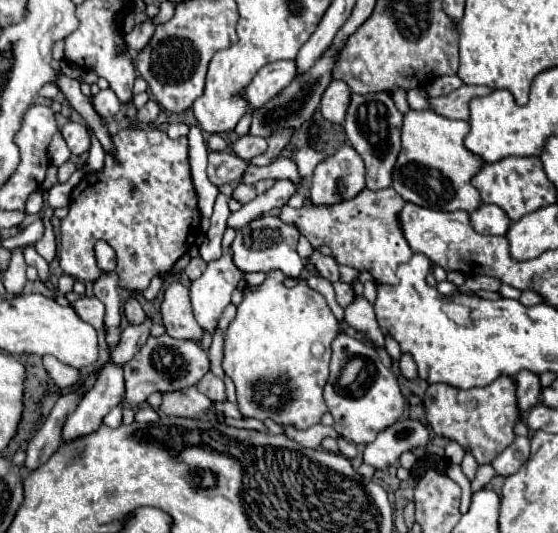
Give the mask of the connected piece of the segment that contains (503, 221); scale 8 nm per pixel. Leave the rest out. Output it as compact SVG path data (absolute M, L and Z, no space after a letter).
M481 205L469 213L471 227L481 235L505 235L511 221L497 205Z

